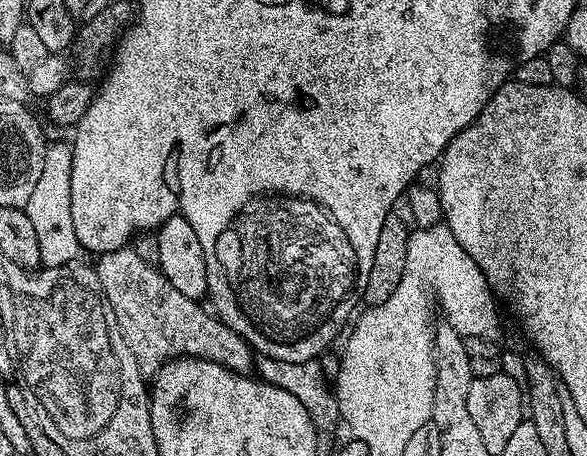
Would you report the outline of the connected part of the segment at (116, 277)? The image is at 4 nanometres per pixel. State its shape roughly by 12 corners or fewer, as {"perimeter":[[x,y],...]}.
{"perimeter":[[132,247],[96,268],[143,378],[175,357],[244,374],[248,341]]}

